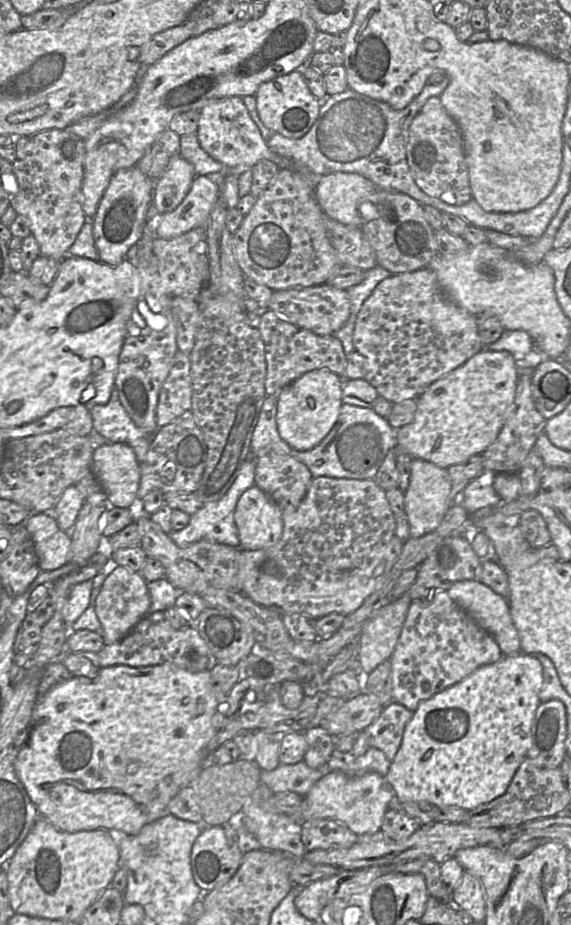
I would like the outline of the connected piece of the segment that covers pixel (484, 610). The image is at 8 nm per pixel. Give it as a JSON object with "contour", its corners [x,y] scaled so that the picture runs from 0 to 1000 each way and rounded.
{"contour":[[[835,627],[797,629],[783,638],[783,641],[802,655],[813,658],[844,679],[863,688],[883,708],[912,705],[909,684],[897,670],[890,649],[879,643]]]}

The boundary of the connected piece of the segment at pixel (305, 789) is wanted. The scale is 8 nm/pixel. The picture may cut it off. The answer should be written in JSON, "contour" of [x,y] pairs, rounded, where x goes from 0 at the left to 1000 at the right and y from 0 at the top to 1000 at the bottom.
{"contour":[[[531,822],[508,827],[490,825],[476,834],[457,834],[457,846],[468,849],[478,858],[515,856],[534,861],[574,835],[573,826],[557,831],[546,831]]]}

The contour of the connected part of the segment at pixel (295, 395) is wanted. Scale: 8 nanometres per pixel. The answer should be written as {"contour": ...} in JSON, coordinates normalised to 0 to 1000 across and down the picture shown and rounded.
{"contour":[[[571,398],[541,401],[483,427],[483,456],[490,472],[513,485],[539,488],[555,482],[592,454],[602,411]]]}

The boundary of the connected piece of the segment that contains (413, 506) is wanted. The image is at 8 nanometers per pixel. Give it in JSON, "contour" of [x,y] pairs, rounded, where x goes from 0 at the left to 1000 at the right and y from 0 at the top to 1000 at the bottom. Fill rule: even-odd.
{"contour":[[[722,496],[718,523],[709,532],[709,554],[716,561],[722,582],[743,579],[771,569],[788,549],[790,530],[792,520],[783,507],[739,496]]]}

